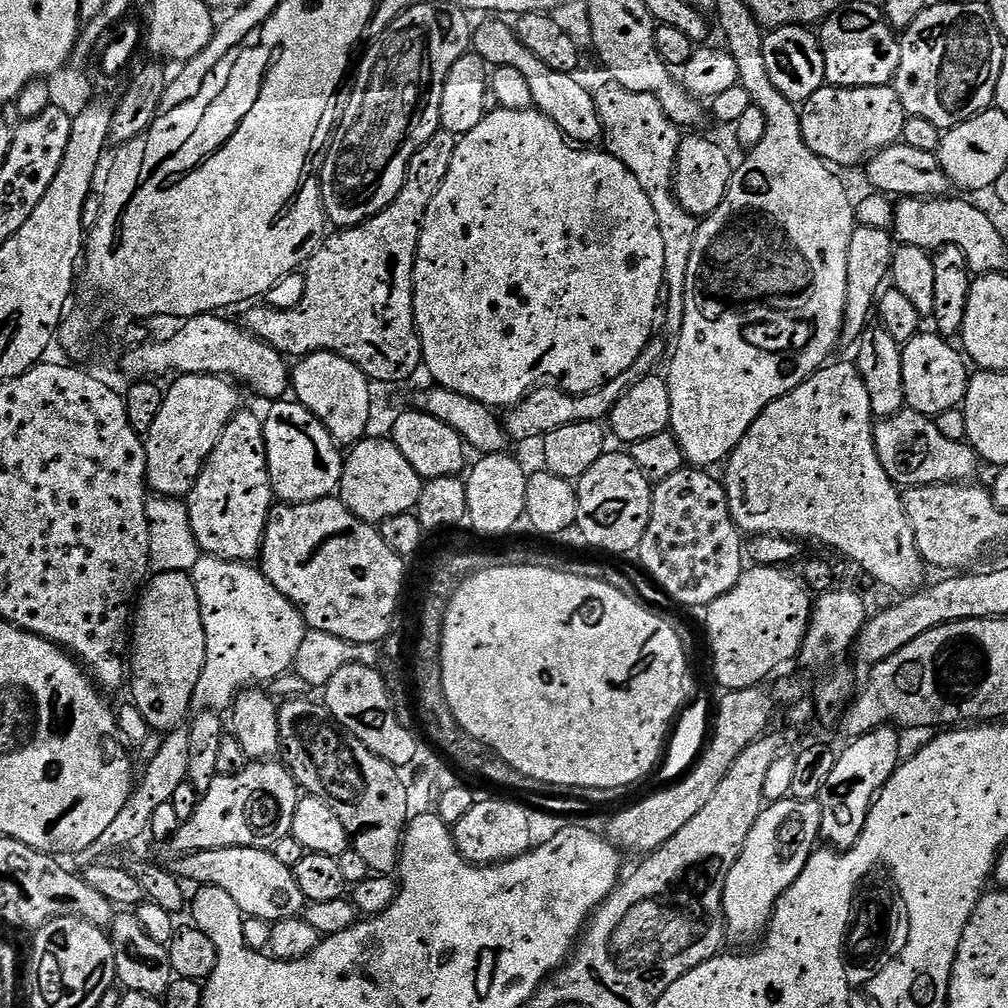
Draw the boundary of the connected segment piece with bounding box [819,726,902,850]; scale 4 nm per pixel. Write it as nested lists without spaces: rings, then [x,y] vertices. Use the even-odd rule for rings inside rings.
[[[892,726],[874,728],[864,736],[857,736],[845,752],[836,757],[836,765],[820,797],[820,840],[836,850],[852,848],[866,826],[872,801],[884,789],[884,784],[902,762],[900,736]]]

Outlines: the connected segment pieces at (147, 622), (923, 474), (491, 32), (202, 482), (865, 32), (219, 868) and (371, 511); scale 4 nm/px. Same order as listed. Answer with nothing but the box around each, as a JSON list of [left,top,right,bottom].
[[130,573,206,731],[874,410,982,489],[471,18,604,146],[186,410,274,562],[819,2,900,88],[174,848,306,922],[338,438,422,526]]

